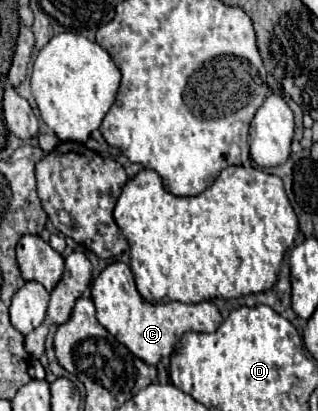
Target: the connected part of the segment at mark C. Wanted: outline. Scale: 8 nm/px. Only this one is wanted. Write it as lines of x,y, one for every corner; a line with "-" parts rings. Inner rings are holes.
123,262
109,264
91,284
91,298
97,308
97,320
105,326
129,352
141,358
149,366
157,366
159,360
169,358
175,344
187,332
215,332
221,324
221,312
213,302
167,302
167,304
151,304
141,298
135,288
133,272

